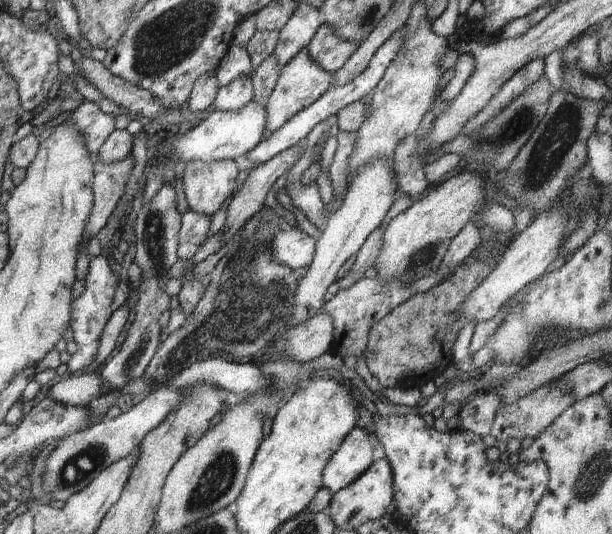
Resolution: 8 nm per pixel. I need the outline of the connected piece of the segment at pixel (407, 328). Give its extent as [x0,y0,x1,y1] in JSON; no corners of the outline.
[364,258,496,388]

